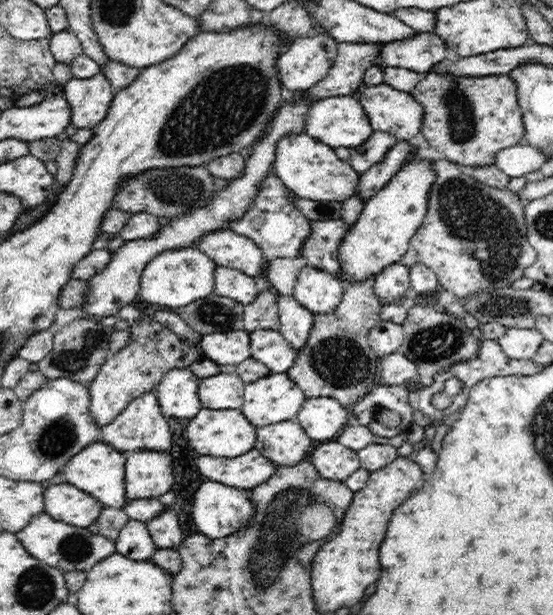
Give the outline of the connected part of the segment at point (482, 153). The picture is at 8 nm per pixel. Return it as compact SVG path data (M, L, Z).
M429 71L410 93L422 104L421 132L430 148L463 168L494 164L498 151L517 145L525 135L516 83L510 75L458 76Z

